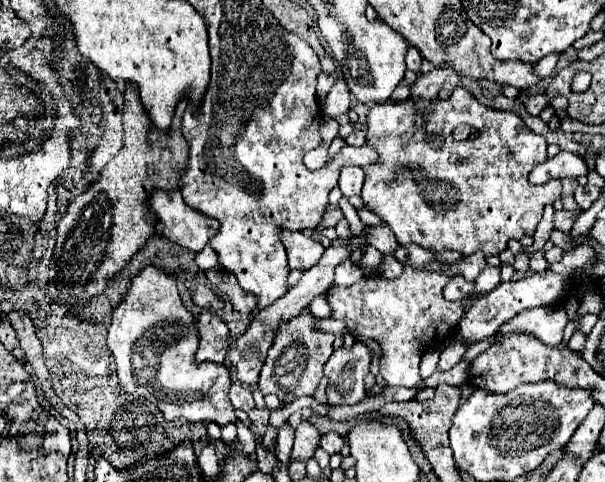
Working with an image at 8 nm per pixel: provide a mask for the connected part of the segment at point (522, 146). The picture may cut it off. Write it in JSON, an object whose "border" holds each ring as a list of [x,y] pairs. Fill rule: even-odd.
{"border":[[[455,88],[449,100],[433,100],[421,118],[411,100],[393,106],[373,106],[367,114],[367,144],[377,150],[379,160],[365,168],[361,198],[371,212],[387,222],[399,244],[415,242],[437,252],[459,250],[461,254],[473,254],[481,250],[485,256],[501,254],[509,240],[533,236],[543,206],[561,198],[559,180],[537,186],[527,178],[533,166],[547,160],[545,138],[531,132],[517,114],[481,104],[465,88]],[[459,126],[471,128],[471,142],[455,140],[453,134]]]}

